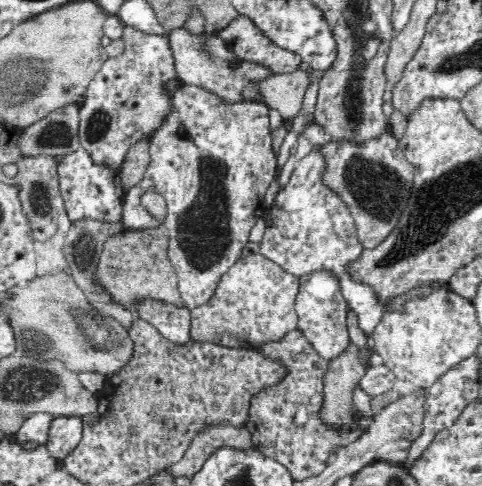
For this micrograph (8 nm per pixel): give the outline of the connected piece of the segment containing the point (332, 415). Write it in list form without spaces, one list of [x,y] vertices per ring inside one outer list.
[[[350,341],[346,352],[342,352],[340,356],[330,360],[328,363],[328,371],[324,378],[324,402],[322,402],[322,408],[320,408],[320,419],[324,421],[324,425],[337,429],[340,425],[350,425],[358,418],[357,412],[354,408],[353,396],[354,388],[359,384],[360,378],[364,377],[366,369],[362,366],[360,360],[358,360],[358,349]]]

